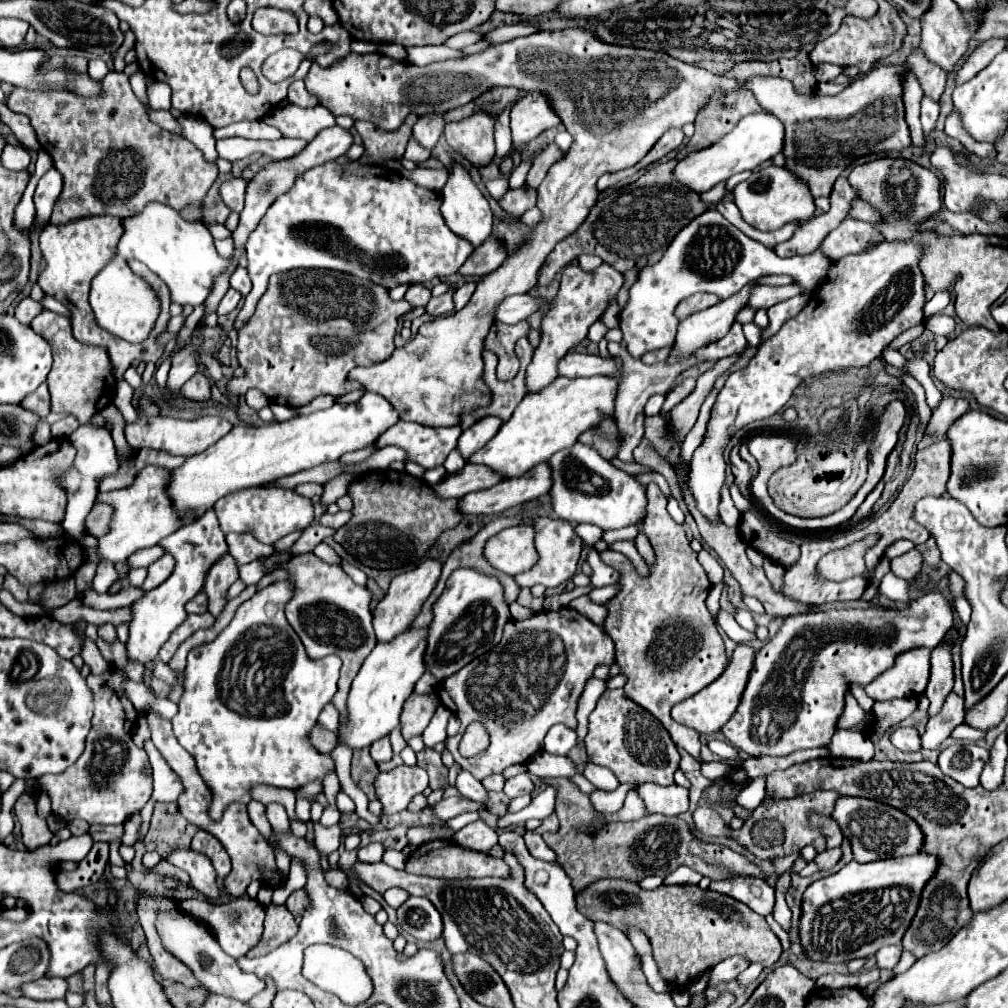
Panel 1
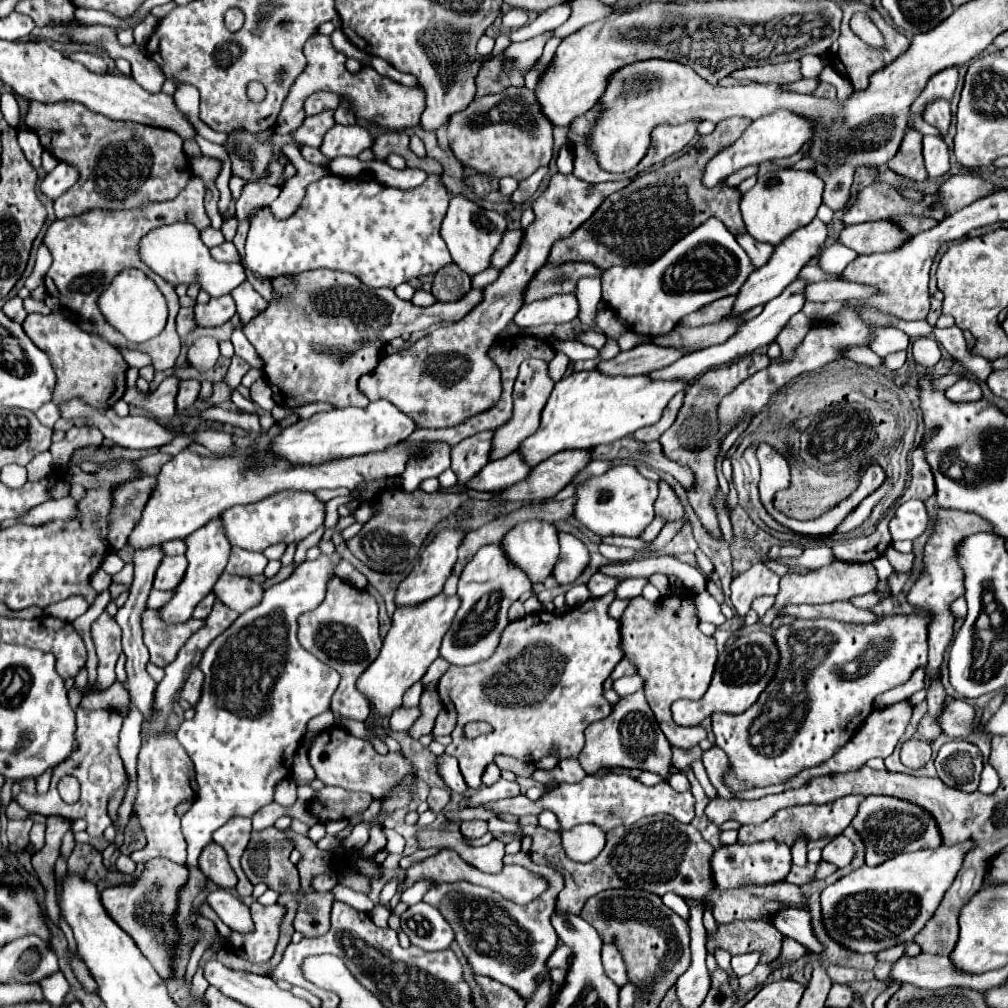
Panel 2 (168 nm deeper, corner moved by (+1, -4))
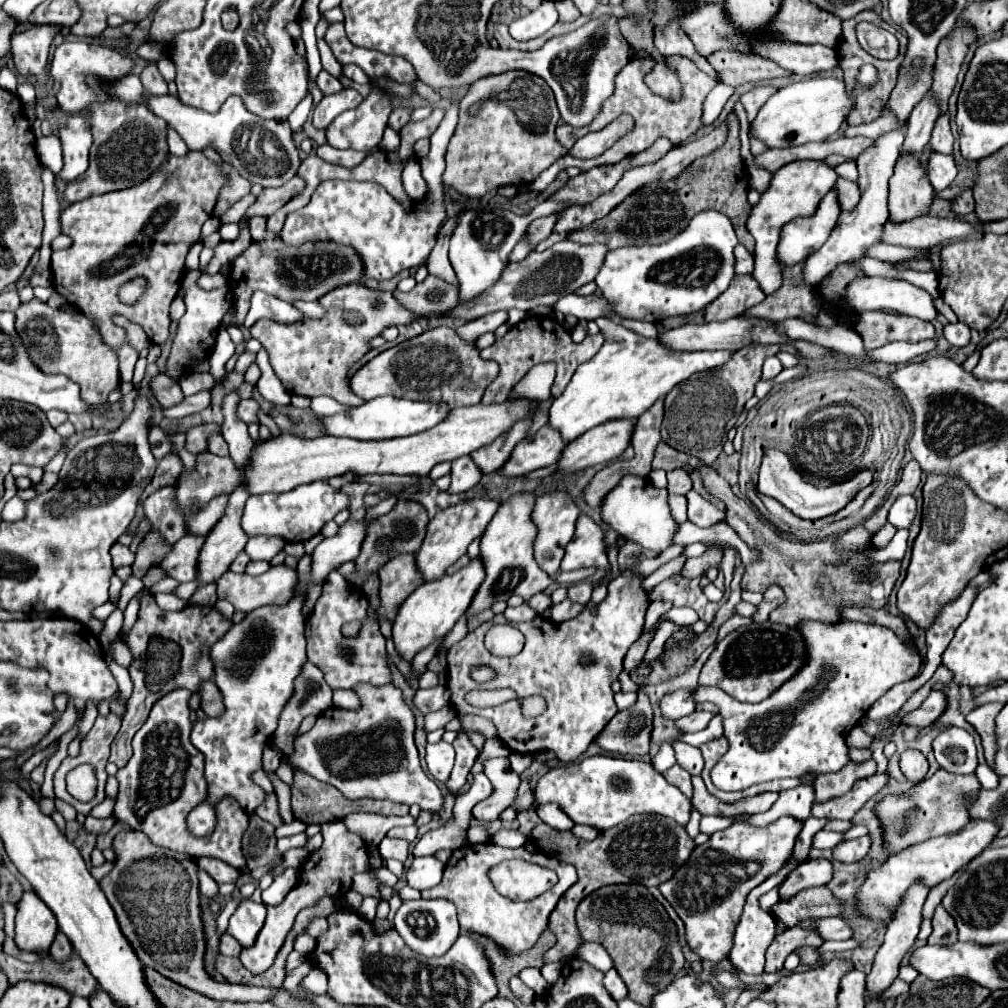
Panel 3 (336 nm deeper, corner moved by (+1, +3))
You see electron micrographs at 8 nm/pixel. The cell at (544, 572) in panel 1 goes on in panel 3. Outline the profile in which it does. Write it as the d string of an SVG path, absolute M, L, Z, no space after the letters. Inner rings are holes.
M581 515L575 525L573 541L565 547L561 571L575 571L587 567L607 567L607 551L603 545L603 531L587 515Z

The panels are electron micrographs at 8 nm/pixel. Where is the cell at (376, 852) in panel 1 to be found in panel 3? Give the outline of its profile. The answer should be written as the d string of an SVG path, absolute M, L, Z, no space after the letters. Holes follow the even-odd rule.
M385 837L379 843L379 853L381 853L383 859L405 861L407 853L409 853L409 843L405 839L389 839L389 837Z

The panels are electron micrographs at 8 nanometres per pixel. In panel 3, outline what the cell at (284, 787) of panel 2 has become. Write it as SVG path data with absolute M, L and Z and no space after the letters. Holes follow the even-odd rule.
M265 769L253 773L253 781L255 781L259 787L263 787L267 793L275 793L275 789L273 789L273 781L271 781L271 777L267 775Z

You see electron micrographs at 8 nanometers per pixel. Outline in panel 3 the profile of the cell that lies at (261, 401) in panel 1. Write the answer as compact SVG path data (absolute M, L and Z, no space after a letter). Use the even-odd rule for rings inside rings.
M261 349L257 353L257 361L255 361L261 369L261 377L257 381L257 389L261 393L261 397L273 405L289 405L289 399L291 395L285 391L285 387L281 385L281 381L277 379L273 367L269 365L269 359L267 359L267 351Z

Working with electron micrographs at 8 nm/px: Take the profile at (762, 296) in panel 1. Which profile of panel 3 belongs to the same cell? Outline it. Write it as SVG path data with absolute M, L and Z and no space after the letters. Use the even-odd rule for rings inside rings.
M855 277L845 287L845 299L855 311L895 309L899 313L905 313L909 317L917 317L923 321L933 321L937 315L937 309L933 305L933 299L929 297L929 293L907 281L893 281L893 279L883 279L883 277Z

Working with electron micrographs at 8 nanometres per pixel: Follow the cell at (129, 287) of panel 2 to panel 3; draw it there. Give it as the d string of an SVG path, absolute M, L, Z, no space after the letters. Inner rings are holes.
M135 277L133 281L127 281L125 285L121 285L121 289L119 289L119 299L121 299L121 303L125 303L125 305L135 305L135 303L141 299L141 295L145 293L145 289L147 289L145 277Z

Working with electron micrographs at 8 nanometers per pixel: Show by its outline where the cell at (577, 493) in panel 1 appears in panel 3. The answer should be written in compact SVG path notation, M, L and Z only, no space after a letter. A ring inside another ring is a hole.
M625 475L619 485L615 485L601 503L601 519L607 523L617 535L635 541L637 545L651 551L665 551L671 545L671 535L677 529L677 523L671 519L667 507L667 491L657 489L647 477Z

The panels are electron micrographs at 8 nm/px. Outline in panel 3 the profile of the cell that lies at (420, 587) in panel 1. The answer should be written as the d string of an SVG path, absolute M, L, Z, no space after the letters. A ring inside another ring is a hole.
M471 499L471 501L461 501L453 507L447 507L443 511L439 511L433 521L427 525L427 535L423 539L421 549L415 553L417 559L417 569L423 577L423 581L433 581L445 575L447 567L451 567L469 547L469 543L483 535L487 523L491 521L491 517L497 511L497 501L491 499Z

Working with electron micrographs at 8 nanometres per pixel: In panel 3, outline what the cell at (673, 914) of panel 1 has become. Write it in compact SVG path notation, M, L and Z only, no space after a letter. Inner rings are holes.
M639 883L607 885L607 887L593 891L577 907L577 925L579 925L583 941L597 941L609 951L617 973L621 975L621 979L625 981L625 985L629 989L629 997L633 997L633 1001L637 1001L639 1005L649 1007L649 997L653 997L653 993L659 993L661 989L669 987L669 981L673 981L685 965L683 947L679 943L675 923L671 921L671 917L663 909L663 905L649 893L649 889L645 885L639 885Z

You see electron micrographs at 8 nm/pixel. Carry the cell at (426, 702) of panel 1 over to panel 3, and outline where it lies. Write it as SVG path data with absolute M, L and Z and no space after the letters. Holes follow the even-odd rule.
M445 707L445 709L439 709L435 713L427 713L425 715L425 731L429 733L429 731L435 731L435 729L441 729L453 717L457 717L457 713L455 713L453 707Z

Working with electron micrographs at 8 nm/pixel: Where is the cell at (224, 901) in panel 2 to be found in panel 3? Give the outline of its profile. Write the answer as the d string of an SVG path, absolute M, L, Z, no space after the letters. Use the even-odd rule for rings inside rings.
M243 899L229 919L227 933L233 935L241 943L241 947L253 945L257 933L263 927L265 913L267 911L263 903L255 903L253 899Z

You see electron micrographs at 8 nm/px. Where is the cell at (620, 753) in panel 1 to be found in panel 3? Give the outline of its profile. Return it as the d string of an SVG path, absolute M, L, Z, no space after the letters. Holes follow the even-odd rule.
M643 689L637 691L637 703L629 709L619 711L607 725L601 729L595 743L617 755L629 757L649 757L653 731L653 707Z

